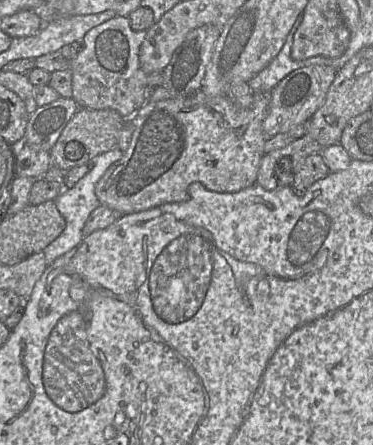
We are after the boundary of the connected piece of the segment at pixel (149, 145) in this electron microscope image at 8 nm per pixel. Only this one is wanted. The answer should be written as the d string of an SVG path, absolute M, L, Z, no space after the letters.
M200 89L190 95L152 102L150 99L129 119L134 132L123 157L112 164L95 187L101 205L120 215L145 211L166 203L190 199L188 187L199 182L208 190L235 193L257 184L257 175L267 137L263 122L269 112L271 93L254 93L249 109L240 109L225 96L210 97Z

